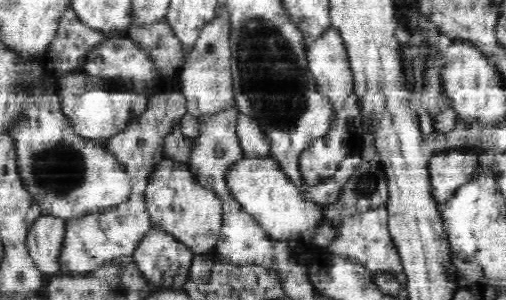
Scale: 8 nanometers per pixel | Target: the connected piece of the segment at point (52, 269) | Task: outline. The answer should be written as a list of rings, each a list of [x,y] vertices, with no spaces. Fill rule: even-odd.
[[[41,216],[37,218],[37,222],[33,224],[33,228],[28,237],[29,254],[31,255],[37,270],[40,270],[44,274],[44,278],[47,281],[51,281],[53,278],[66,273],[64,266],[61,265],[61,254],[63,254],[65,238],[65,220],[53,216]]]

